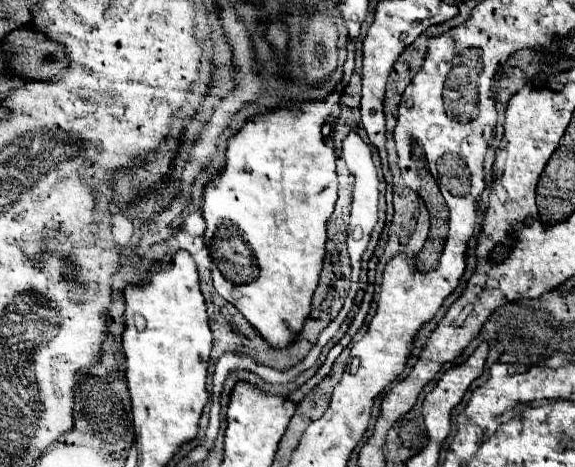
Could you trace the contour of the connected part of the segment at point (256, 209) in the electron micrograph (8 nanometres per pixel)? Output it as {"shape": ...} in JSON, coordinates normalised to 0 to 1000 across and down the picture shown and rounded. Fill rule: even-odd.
{"shape":[[[530,221],[523,233],[492,229],[426,263],[398,302],[391,362],[357,409],[357,520],[374,567],[370,610],[388,640],[419,666],[471,747],[499,747],[527,709],[527,692],[541,670],[544,627],[555,610],[569,520],[565,486],[586,430],[583,315],[576,298],[562,306],[558,293],[558,272],[565,259],[579,259],[579,238],[583,229]]]}

